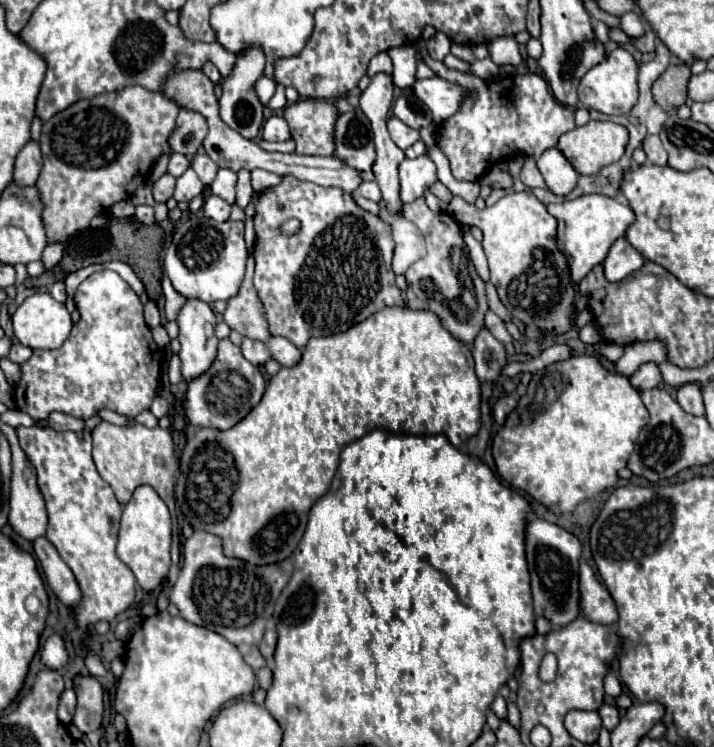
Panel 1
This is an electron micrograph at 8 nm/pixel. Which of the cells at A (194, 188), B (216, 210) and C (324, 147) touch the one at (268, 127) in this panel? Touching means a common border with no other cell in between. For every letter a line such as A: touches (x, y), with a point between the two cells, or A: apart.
A: apart
B: apart
C: touches (287, 123)

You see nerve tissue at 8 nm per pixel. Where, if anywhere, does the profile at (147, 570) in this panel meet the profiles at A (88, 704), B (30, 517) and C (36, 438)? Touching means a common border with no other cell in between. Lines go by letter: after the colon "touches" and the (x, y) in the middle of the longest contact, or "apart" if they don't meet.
A: apart
B: apart
C: touches (118, 556)

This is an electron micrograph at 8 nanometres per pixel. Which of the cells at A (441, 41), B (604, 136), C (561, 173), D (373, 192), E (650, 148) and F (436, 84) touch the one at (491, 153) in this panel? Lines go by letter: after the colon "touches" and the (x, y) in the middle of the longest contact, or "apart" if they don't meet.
A: touches (430, 56)
B: touches (564, 132)
C: touches (545, 150)
D: apart
E: apart
F: touches (462, 99)

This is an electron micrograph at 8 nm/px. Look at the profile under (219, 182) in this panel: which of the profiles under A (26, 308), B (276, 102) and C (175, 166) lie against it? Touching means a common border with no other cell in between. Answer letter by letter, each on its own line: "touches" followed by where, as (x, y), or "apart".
A: apart
B: apart
C: apart

